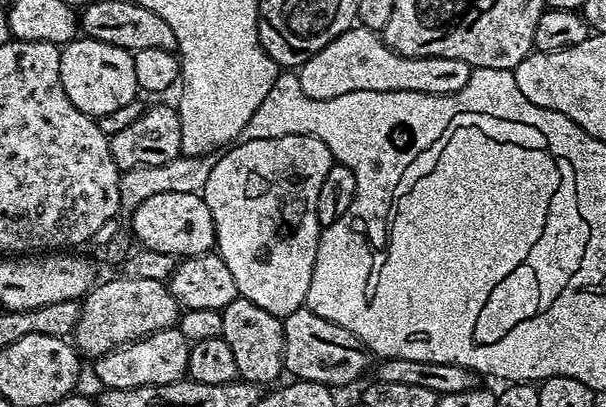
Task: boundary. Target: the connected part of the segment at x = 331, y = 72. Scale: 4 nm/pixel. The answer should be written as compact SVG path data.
M353 25L334 37L326 49L314 53L314 57L307 59L298 69L302 93L315 99L342 97L342 93L355 91L413 91L427 95L449 95L458 93L458 89L462 89L466 81L472 78L472 73L473 68L466 61L457 61L455 57L402 57L391 51L377 32L359 25Z

